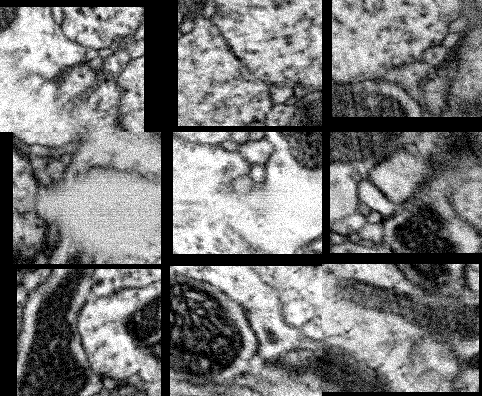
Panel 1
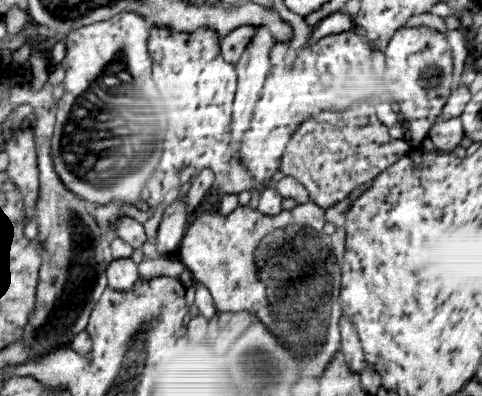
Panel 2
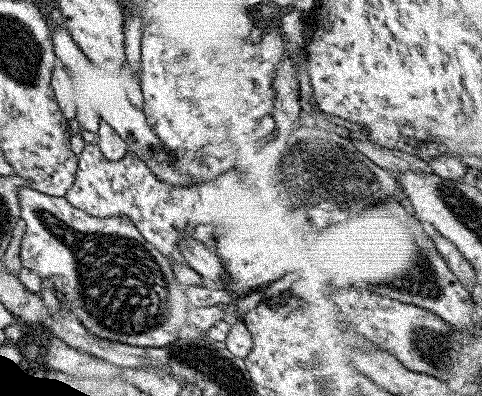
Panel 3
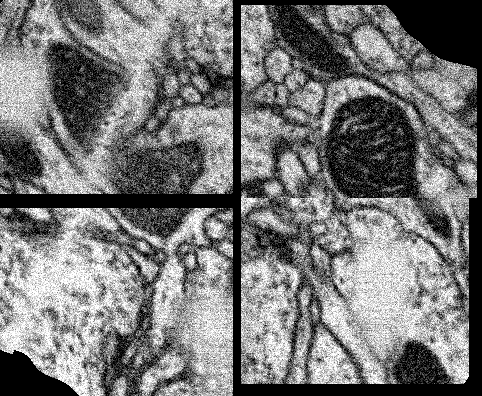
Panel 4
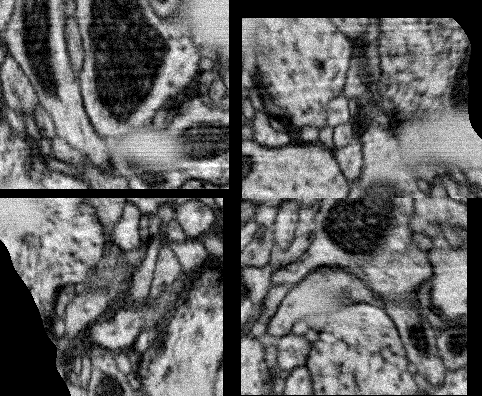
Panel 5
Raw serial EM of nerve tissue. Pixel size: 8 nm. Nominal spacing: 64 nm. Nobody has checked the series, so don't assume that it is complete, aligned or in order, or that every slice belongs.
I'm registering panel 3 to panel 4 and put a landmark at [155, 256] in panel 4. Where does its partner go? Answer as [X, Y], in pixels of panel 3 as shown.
[306, 116]

